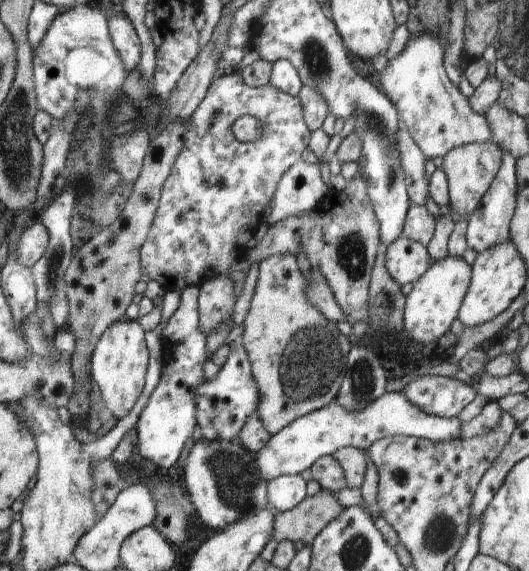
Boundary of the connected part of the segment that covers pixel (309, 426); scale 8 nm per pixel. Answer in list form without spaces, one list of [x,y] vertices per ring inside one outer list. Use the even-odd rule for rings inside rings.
[[[386,391],[370,405],[358,411],[344,409],[335,399],[319,410],[295,419],[255,453],[254,459],[260,477],[266,481],[283,475],[296,475],[310,469],[320,457],[332,455],[343,447],[367,450],[371,443],[386,436],[414,436],[433,442],[443,442],[459,435],[461,421],[457,418],[433,416],[417,408],[400,391]]]

